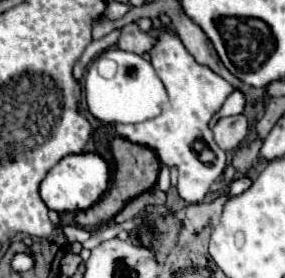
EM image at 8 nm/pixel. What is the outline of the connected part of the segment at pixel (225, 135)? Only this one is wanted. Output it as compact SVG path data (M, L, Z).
M235 115L235 117L225 117L219 119L213 127L213 135L215 135L215 143L223 149L223 151L233 151L239 147L239 143L245 139L249 131L247 119L243 115Z

